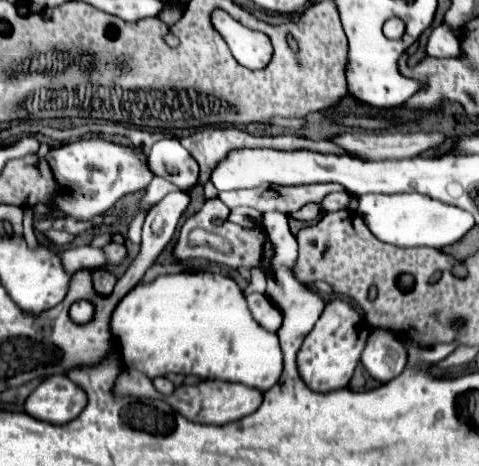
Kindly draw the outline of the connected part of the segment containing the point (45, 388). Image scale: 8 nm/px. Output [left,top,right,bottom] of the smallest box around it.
[25,376,87,424]

